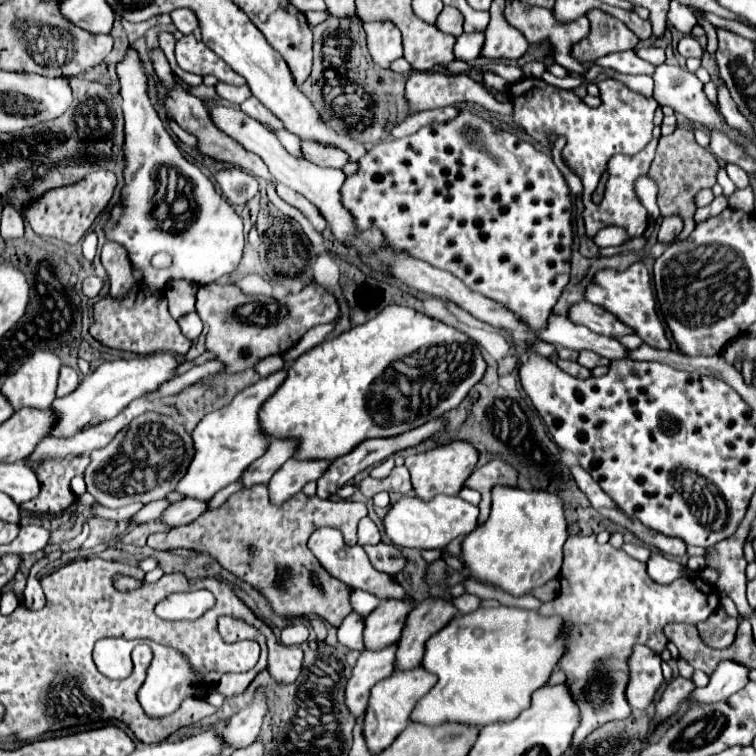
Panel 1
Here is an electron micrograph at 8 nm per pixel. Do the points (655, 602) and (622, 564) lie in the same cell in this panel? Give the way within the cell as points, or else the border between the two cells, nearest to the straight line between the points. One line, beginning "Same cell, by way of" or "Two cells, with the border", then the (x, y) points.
Same cell, by way of (639, 584)

